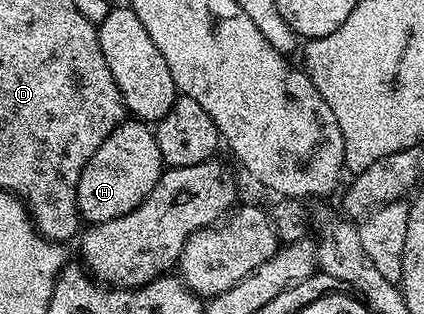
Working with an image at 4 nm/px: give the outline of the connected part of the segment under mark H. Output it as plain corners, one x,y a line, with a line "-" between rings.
142,120
120,122
118,128
101,144
101,148
97,148
97,152
93,152
93,156
81,172
81,180
77,184
77,200
75,201
79,205
80,219
84,223
94,224
113,220
117,216
125,216
129,212
133,212
151,195
153,188
159,185
159,177
164,172
165,163
161,156
161,148
157,148
154,129

